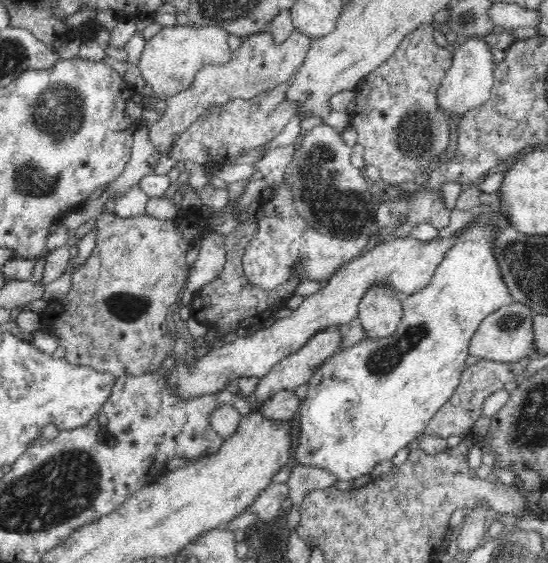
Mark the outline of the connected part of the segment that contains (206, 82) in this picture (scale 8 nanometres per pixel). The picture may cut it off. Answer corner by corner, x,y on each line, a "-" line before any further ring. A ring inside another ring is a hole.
268,31
242,38
241,46
232,53
231,61
222,65
213,65
206,72
198,71
191,86
167,98
164,115
148,131
149,141
162,156
169,156
173,147
173,136
180,134
201,112
211,106
216,110
225,100
233,97
251,99
261,91
269,91
273,86
291,78
299,69
299,63
306,57
308,41
295,33
289,35
281,45
272,41

